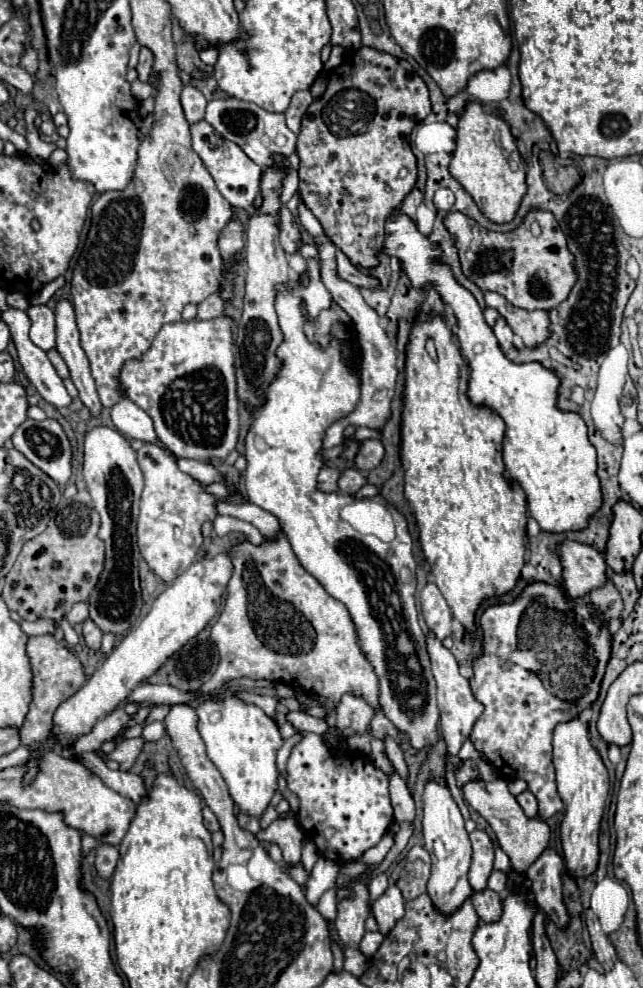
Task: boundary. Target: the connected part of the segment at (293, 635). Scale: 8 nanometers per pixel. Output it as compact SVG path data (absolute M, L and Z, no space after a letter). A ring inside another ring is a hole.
M278 533L274 539L264 537L260 545L252 545L246 539L238 541L228 551L228 555L232 559L234 573L228 583L228 597L224 609L218 621L212 625L212 643L220 653L220 663L210 681L206 681L198 691L212 693L230 679L250 677L282 681L308 695L322 695L328 699L326 707L336 705L344 693L356 693L362 695L376 709L376 715L372 719L372 735L378 739L384 739L386 735L398 739L398 729L384 717L384 713L380 713L378 679L366 657L360 653L354 623L350 619L348 609L340 601L330 597L326 589L298 563L286 535Z

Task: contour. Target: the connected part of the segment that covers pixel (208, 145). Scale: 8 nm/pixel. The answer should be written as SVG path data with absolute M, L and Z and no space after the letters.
M198 121L198 123L192 123L190 125L190 133L192 133L192 149L200 155L202 163L206 165L208 173L212 175L220 195L234 207L240 207L240 209L246 209L254 203L256 195L260 193L260 175L262 175L262 169L246 157L246 153L232 141L228 141L228 147L224 143L224 139L216 133L216 129L212 129L210 123L206 121Z

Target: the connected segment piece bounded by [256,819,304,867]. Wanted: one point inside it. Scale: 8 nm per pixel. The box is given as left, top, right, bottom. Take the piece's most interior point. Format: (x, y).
(286, 833)

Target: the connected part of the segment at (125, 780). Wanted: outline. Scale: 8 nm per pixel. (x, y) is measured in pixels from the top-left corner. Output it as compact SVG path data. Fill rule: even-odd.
M84 753L78 759L84 765L88 765L116 793L132 799L134 803L140 803L140 799L144 797L146 787L144 787L144 781L138 775L134 775L130 771L110 771L106 767L106 763L98 755L94 755L94 753Z

